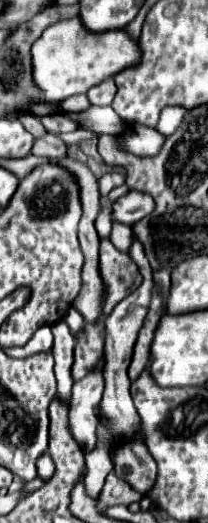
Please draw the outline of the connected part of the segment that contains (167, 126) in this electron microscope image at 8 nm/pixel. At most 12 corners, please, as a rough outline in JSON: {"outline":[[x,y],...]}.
{"outline":[[168,107],[160,125],[162,135],[170,137],[182,123],[182,107]]}

